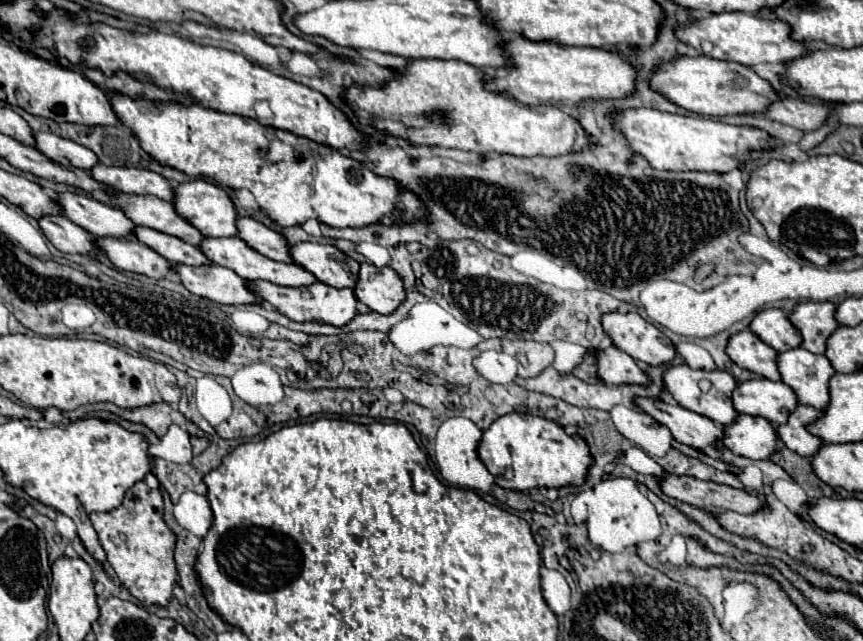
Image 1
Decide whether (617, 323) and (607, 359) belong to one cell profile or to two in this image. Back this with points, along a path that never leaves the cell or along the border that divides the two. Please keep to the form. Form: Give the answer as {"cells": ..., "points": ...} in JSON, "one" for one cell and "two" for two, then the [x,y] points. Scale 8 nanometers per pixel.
{"cells":"two","points":[[614,345],[646,368]]}

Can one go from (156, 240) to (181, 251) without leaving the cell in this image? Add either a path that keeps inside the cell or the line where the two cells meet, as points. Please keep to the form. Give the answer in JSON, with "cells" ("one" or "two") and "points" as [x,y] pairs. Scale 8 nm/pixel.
{"cells":"one","points":[[176,252]]}

